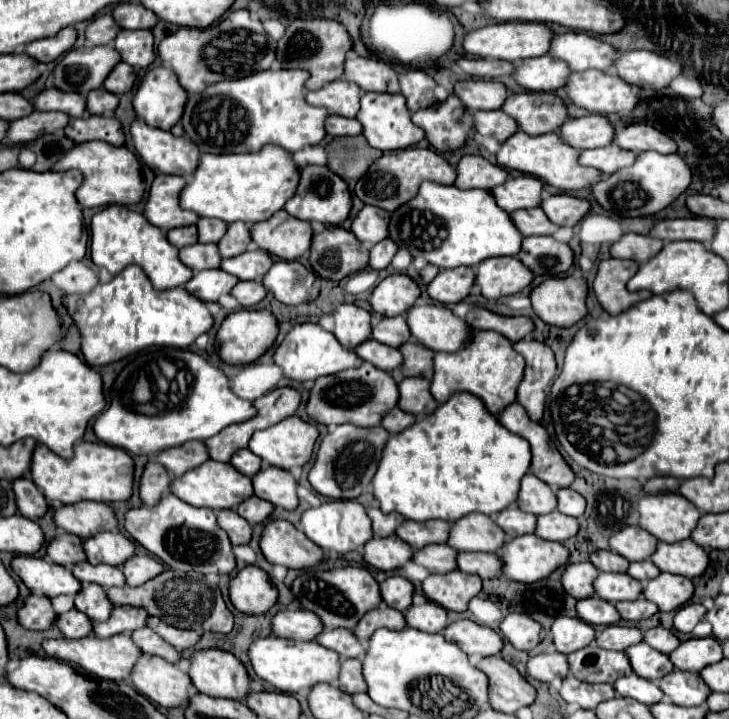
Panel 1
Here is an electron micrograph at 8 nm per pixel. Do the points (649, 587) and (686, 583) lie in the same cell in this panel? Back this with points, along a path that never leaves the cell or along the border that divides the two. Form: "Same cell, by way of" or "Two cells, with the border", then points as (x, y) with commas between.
Same cell, by way of (682, 591)

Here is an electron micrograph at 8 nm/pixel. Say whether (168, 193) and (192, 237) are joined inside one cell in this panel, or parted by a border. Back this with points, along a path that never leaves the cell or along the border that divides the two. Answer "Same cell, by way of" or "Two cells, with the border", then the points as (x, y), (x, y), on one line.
Two cells, with the border (166, 232), (168, 230), (171, 230), (172, 228), (196, 225)

